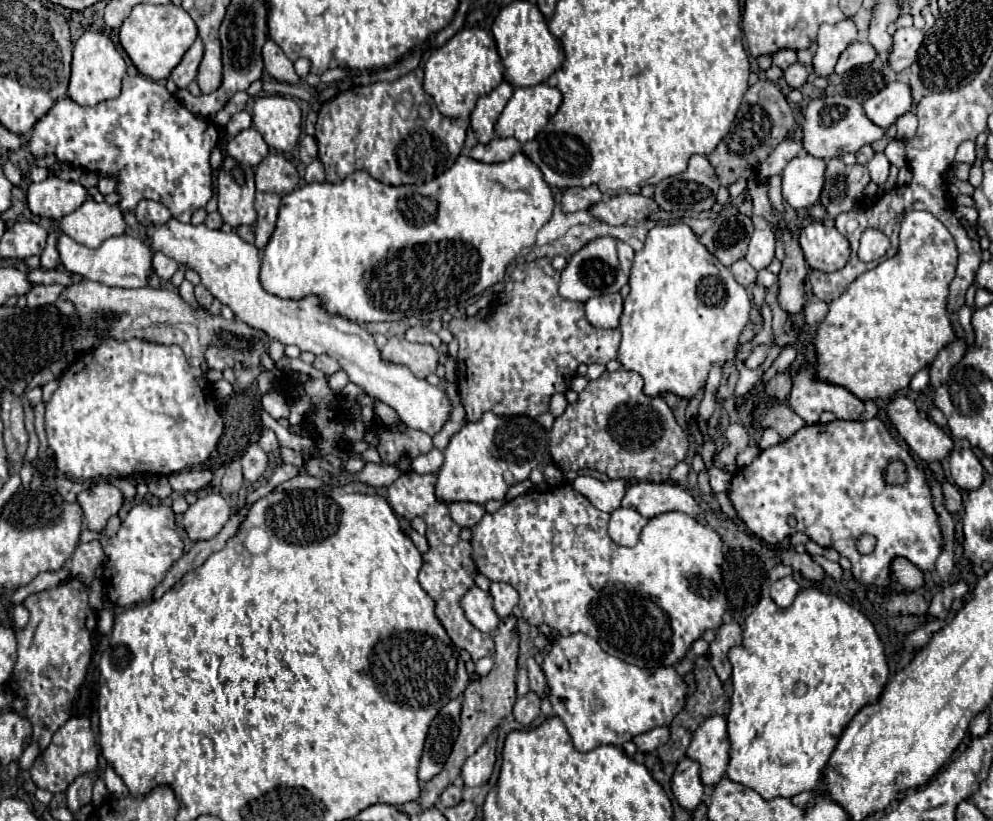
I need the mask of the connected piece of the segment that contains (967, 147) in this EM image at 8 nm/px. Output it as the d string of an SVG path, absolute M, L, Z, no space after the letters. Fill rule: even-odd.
M964 141L960 143L956 151L956 163L968 163L972 165L976 160L976 143L974 141Z

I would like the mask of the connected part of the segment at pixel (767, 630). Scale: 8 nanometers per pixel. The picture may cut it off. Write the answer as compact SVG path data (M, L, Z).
M806 589L796 595L796 601L788 609L780 609L774 605L768 593L762 593L758 603L754 605L752 613L744 621L744 641L742 645L730 649L728 659L732 663L732 697L730 697L730 713L728 713L728 737L730 737L730 765L728 765L728 779L742 783L756 793L760 793L764 799L774 799L774 797L794 797L802 791L816 791L822 787L824 771L828 765L828 759L846 729L846 725L852 721L852 717L866 705L876 703L884 691L884 685L888 681L888 663L884 657L884 645L874 631L874 625L854 607L844 603L840 597L826 595L818 589Z

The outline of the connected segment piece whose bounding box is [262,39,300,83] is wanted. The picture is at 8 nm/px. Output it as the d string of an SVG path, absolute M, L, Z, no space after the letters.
M268 39L264 43L262 57L264 57L264 67L266 67L268 75L274 77L276 81L284 81L284 83L298 83L300 81L300 77L294 71L292 61L282 53L282 49L272 39Z

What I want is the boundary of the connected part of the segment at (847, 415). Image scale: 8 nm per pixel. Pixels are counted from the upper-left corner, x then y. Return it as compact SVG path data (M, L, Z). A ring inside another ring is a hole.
M798 355L798 359L788 367L788 371L792 375L792 393L790 393L788 401L790 401L790 407L806 421L806 425L818 423L818 419L824 411L834 413L838 419L860 419L862 417L864 403L858 397L854 397L850 391L846 391L838 385L826 385L822 381L816 381L812 367L800 369L802 363L804 363L804 355Z

